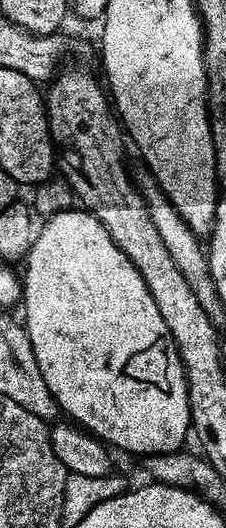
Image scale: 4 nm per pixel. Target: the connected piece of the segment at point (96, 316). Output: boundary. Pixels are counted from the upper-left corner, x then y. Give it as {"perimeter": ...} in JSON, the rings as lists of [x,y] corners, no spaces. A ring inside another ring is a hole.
{"perimeter":[[[71,209],[61,211],[49,216],[46,223],[37,228],[34,244],[24,260],[24,268],[20,278],[22,280],[22,298],[20,307],[26,310],[24,326],[28,337],[32,341],[32,353],[36,353],[36,365],[40,365],[40,377],[44,377],[44,385],[52,393],[52,397],[63,412],[66,411],[71,420],[78,427],[85,429],[95,439],[102,440],[111,448],[119,447],[122,451],[131,451],[134,455],[149,457],[151,455],[163,455],[169,451],[181,451],[186,439],[186,434],[191,434],[190,426],[190,394],[186,388],[186,371],[182,367],[182,358],[178,355],[178,349],[174,346],[174,339],[170,336],[168,325],[164,325],[164,317],[160,317],[160,309],[156,309],[156,301],[152,301],[152,293],[148,293],[148,285],[144,285],[142,275],[135,275],[138,270],[132,261],[108,237],[108,229],[100,225],[100,221],[92,212],[85,209]]]}

